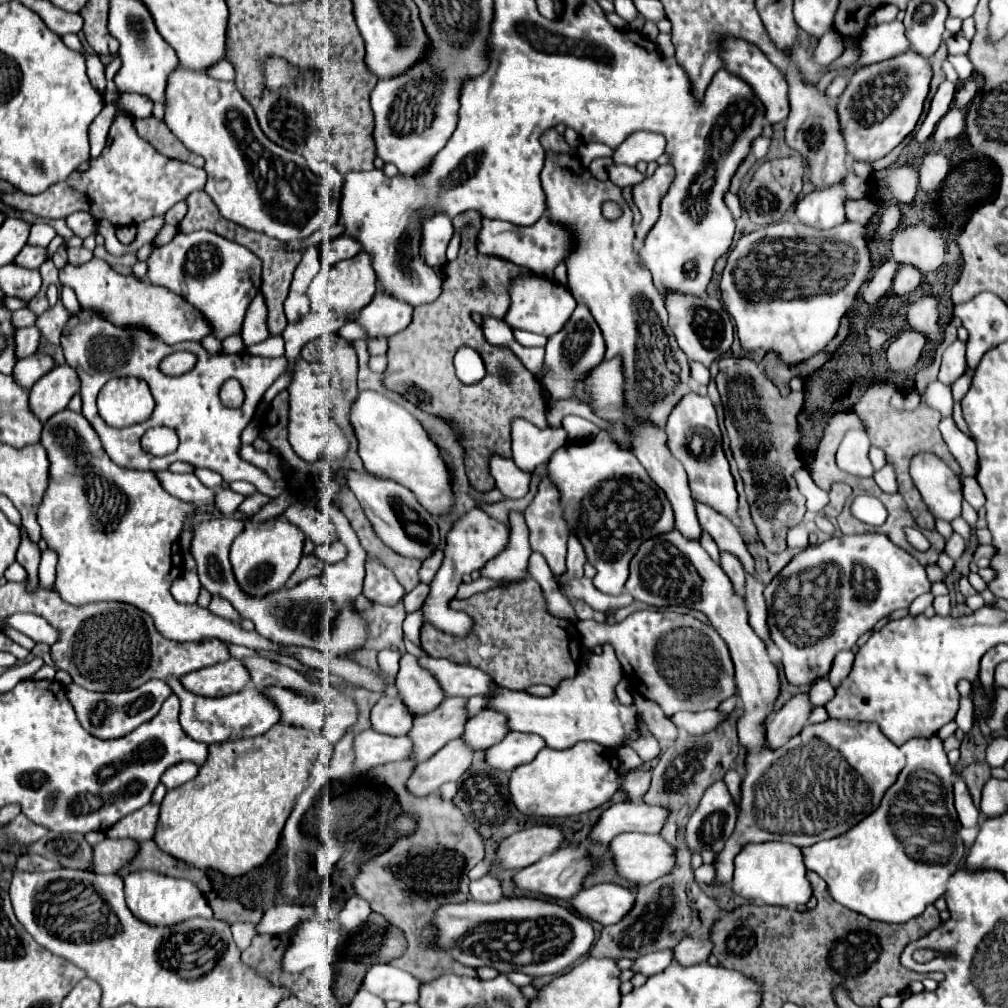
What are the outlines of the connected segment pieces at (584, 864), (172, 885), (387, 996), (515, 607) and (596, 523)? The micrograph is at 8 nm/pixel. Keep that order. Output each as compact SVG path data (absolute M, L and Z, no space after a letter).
M566 845L566 847L558 849L556 853L542 857L534 865L528 865L528 867L516 871L512 881L514 881L516 889L526 891L526 893L544 895L548 899L570 899L582 889L582 879L588 873L588 869L590 869L590 859L588 859L586 851L582 851L578 845Z
M138 871L124 877L124 891L126 891L126 905L134 917L142 921L150 921L150 925L176 925L180 921L192 917L212 917L212 909L208 907L202 893L196 889L194 883L184 879L166 877L154 871Z
M386 963L372 965L362 981L362 989L376 993L382 1001L400 1001L400 1003L416 1003L418 1001L420 981L410 973L396 969Z
M532 577L520 583L492 587L470 599L452 599L450 607L472 615L476 623L474 635L466 641L450 643L448 639L440 639L440 631L432 625L422 625L422 649L428 655L484 669L494 683L508 689L528 689L538 683L556 687L560 681L572 679L578 673L582 653L578 629L574 623L556 619L546 611L540 585Z
M606 431L586 441L564 443L546 463L544 477L556 485L562 517L584 545L588 563L598 571L594 585L602 593L620 595L628 579L628 563L636 549L648 537L674 529L674 513L666 495L648 477L636 455L618 449Z

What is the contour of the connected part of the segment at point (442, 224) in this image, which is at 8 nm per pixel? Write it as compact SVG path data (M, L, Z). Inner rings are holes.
M436 215L424 221L422 253L424 253L424 261L430 267L446 263L446 247L452 233L454 233L452 221L446 215Z

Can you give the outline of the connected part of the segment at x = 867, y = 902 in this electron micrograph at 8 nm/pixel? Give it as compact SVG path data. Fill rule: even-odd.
M938 737L910 739L900 749L906 755L906 767L898 775L898 781L886 791L880 807L864 821L860 821L860 825L852 827L848 833L802 849L807 870L816 871L826 881L834 901L856 913L872 917L874 921L884 923L902 923L924 913L928 905L944 895L948 877L960 867L960 861L964 857L960 821L952 803L952 765L946 759L942 741ZM900 819L906 819L906 835L902 835Z

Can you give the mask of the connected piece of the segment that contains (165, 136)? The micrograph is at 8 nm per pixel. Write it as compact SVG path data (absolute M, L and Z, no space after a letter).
M146 117L146 119L134 119L134 127L138 131L138 135L142 139L146 139L148 143L154 145L154 149L158 149L162 155L172 157L172 159L180 159L186 163L192 163L196 167L204 167L204 159L196 153L192 153L190 149L186 149L180 139L164 125L164 121L154 119L154 117Z

